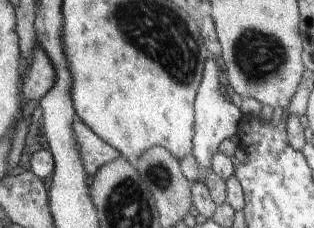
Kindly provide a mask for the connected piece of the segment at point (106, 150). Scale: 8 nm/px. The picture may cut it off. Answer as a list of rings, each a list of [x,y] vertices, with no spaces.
[[[78,115],[73,121],[81,162],[89,178],[107,163],[118,159],[121,153],[96,135]]]

